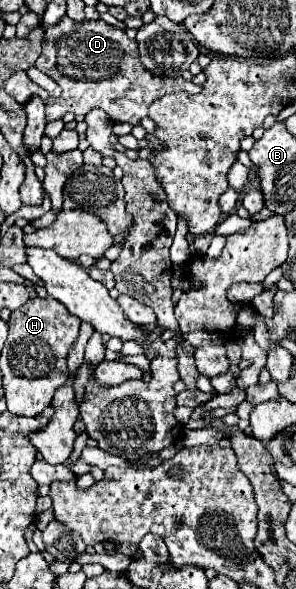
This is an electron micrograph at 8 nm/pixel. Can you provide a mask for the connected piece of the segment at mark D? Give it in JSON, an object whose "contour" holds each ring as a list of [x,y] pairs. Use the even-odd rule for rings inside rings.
{"contour":[[[64,16],[60,24],[44,30],[42,54],[34,66],[62,88],[58,98],[48,98],[44,102],[48,122],[62,118],[66,112],[86,116],[92,108],[100,108],[112,122],[136,126],[140,118],[148,114],[148,106],[156,98],[178,91],[198,94],[202,90],[202,86],[196,86],[182,76],[152,76],[140,62],[136,40],[130,40],[124,30],[114,28],[104,20],[74,22]]]}

